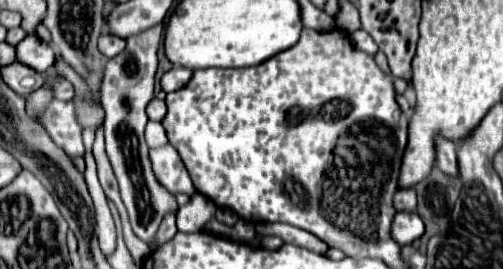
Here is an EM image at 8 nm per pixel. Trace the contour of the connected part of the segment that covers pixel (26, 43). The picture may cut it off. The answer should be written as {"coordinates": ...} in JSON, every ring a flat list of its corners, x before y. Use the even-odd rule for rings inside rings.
{"coordinates":[[25,36,17,46,17,60,21,64,27,64,29,68,37,72,47,72,55,62,55,52,49,44,45,44,39,36]]}

